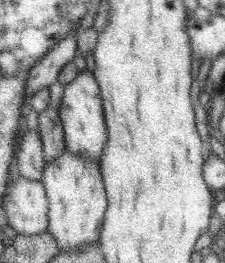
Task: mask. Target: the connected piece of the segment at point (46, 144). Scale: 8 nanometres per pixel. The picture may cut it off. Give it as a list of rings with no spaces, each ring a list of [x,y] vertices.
[[[48,105],[38,114],[38,133],[44,162],[56,159],[64,151],[63,129],[58,111]]]

